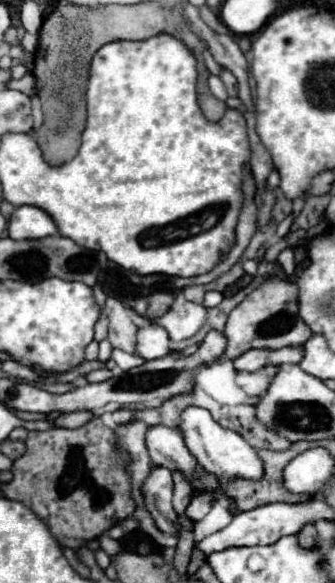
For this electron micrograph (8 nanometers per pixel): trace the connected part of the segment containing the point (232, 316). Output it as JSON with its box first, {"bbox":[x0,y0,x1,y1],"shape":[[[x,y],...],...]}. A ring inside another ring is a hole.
{"bbox":[215,277,313,361],"shape":[[[274,277],[266,278],[229,313],[227,325],[223,329],[223,335],[227,339],[227,349],[215,361],[231,361],[249,349],[281,349],[287,345],[303,345],[313,333],[299,317],[297,301],[298,287],[295,281],[276,282]]]}

